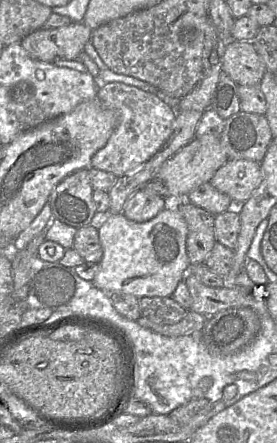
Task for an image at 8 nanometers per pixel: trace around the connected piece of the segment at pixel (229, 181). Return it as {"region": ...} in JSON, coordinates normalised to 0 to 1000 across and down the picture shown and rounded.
{"region":[[[823,361],[801,372],[758,406],[787,431],[823,440],[845,458],[881,460],[942,411],[942,375],[910,361]]]}

